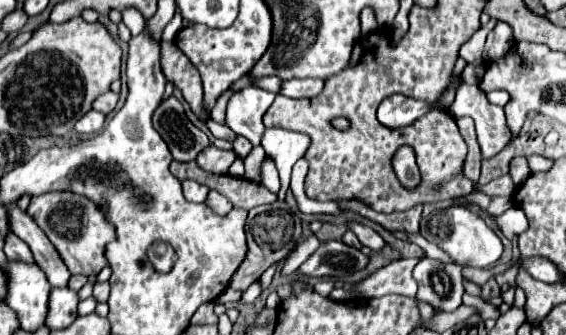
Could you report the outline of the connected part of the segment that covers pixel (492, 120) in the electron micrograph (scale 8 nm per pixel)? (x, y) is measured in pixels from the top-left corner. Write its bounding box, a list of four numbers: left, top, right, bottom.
[449,85,511,159]

